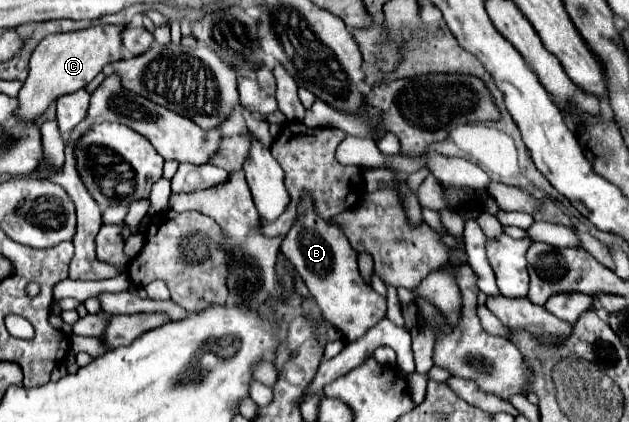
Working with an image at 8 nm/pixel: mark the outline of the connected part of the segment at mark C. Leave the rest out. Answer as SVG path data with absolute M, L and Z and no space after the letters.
M97 24L89 26L79 32L65 32L65 34L51 34L39 42L35 48L31 62L29 62L29 76L19 92L19 110L17 114L33 120L35 116L43 114L47 106L63 94L77 92L85 88L105 64L121 60L121 32L123 26L113 24Z

